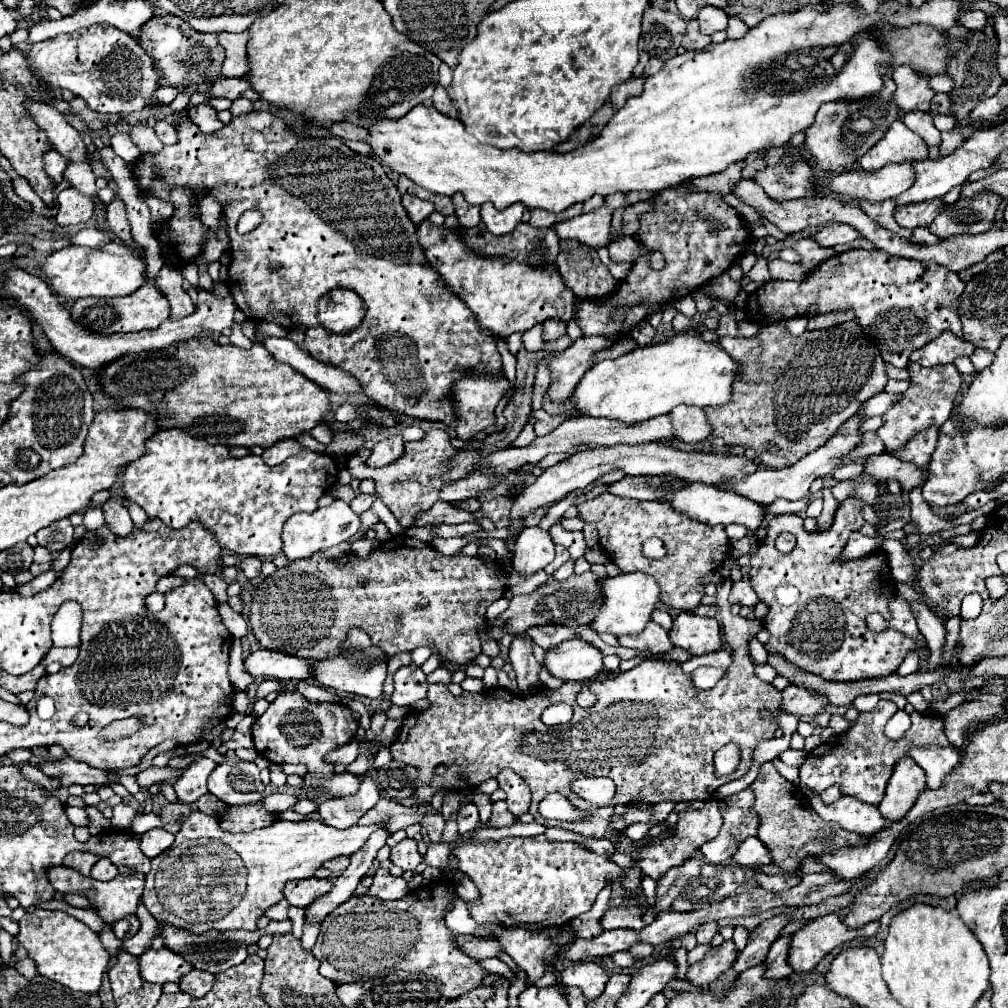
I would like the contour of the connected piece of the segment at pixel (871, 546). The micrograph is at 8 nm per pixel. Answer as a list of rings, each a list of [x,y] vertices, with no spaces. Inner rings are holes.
[[[855,531],[855,533],[851,533],[843,553],[839,555],[839,561],[853,561],[859,557],[865,557],[865,555],[873,553],[875,549],[879,549],[881,541],[883,541],[881,535],[879,537],[865,537],[859,531]]]

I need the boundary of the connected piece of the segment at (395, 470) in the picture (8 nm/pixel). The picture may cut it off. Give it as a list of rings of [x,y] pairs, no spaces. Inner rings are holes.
[[[431,429],[425,433],[423,439],[407,443],[403,457],[387,467],[381,467],[381,469],[369,467],[361,455],[353,453],[345,461],[345,469],[357,479],[373,479],[377,485],[375,495],[379,495],[379,499],[391,509],[391,513],[395,515],[399,525],[407,529],[415,523],[419,513],[429,511],[433,507],[433,503],[439,501],[439,491],[443,485],[449,485],[451,481],[461,481],[463,477],[469,477],[471,469],[475,469],[475,465],[479,465],[479,461],[483,461],[483,457],[487,457],[487,455],[483,455],[481,451],[455,449],[451,445],[447,431]]]

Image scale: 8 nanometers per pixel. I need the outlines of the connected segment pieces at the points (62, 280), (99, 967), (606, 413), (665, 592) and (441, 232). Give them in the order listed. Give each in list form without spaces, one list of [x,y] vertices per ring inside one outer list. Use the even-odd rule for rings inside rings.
[[[111,241],[99,249],[91,247],[65,247],[45,257],[41,273],[53,291],[65,299],[79,297],[123,297],[137,291],[143,285],[145,261],[129,245]]]
[[[37,909],[25,913],[19,921],[19,943],[27,949],[29,957],[35,961],[39,975],[49,977],[71,991],[97,993],[103,981],[103,973],[109,965],[109,953],[103,949],[99,935],[91,931],[83,921],[63,913],[63,911],[45,911]]]
[[[687,331],[657,345],[637,347],[617,359],[593,365],[573,391],[571,401],[581,415],[605,417],[635,425],[669,413],[677,405],[723,405],[731,399],[731,383],[737,365],[715,343],[701,341],[699,333]]]
[[[603,493],[591,501],[581,503],[577,509],[587,523],[595,525],[595,529],[599,531],[599,543],[623,573],[643,571],[657,579],[661,587],[661,603],[665,603],[667,607],[685,611],[695,609],[705,595],[699,579],[717,569],[729,555],[729,539],[721,525],[709,527],[693,521],[685,515],[675,513],[665,501],[631,501],[625,497],[615,497],[611,493]],[[651,535],[659,537],[667,547],[667,555],[659,561],[641,555],[641,545]]]
[[[427,219],[417,225],[417,239],[427,263],[475,313],[479,327],[491,331],[493,337],[509,337],[517,331],[523,333],[533,325],[553,317],[565,323],[573,319],[575,295],[561,283],[559,271],[541,271],[517,261],[499,261],[477,255],[463,247],[459,235],[445,227],[435,227]]]

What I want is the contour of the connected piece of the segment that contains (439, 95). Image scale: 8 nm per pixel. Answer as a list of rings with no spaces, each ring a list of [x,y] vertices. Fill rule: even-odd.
[[[437,85],[435,93],[433,93],[433,107],[435,107],[437,111],[441,111],[443,115],[449,115],[449,117],[459,117],[457,109],[455,109],[455,107],[451,107],[451,99],[449,99],[447,91],[445,91],[441,85]]]

